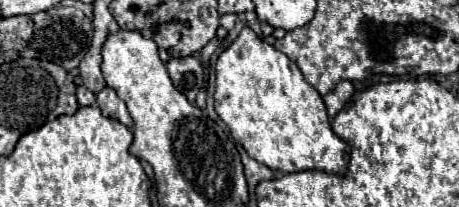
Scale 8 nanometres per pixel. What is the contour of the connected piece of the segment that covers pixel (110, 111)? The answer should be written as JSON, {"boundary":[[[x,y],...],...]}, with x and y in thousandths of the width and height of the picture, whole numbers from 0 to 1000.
{"boundary":[[[227,420],[218,449],[209,449],[209,498],[222,536],[227,565],[240,565],[240,575],[253,575],[261,585],[266,604],[275,604],[279,623],[288,623],[288,585],[283,585],[283,546],[270,507],[266,478],[257,478],[253,440],[240,430],[240,420]]]}

